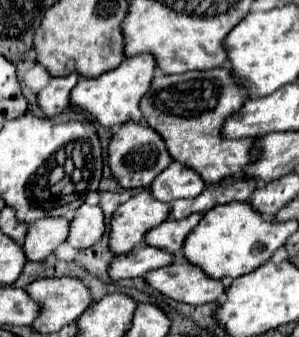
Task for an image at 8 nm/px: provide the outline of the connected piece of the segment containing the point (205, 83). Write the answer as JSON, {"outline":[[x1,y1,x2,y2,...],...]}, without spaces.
{"outline":[[217,67,181,75,155,75,139,109,143,113,143,123,163,137,175,161,197,171,205,183,219,183,247,163,247,147,251,147,251,141,221,141,219,133,223,121,241,109,245,101,247,93,231,81,229,69]]}

